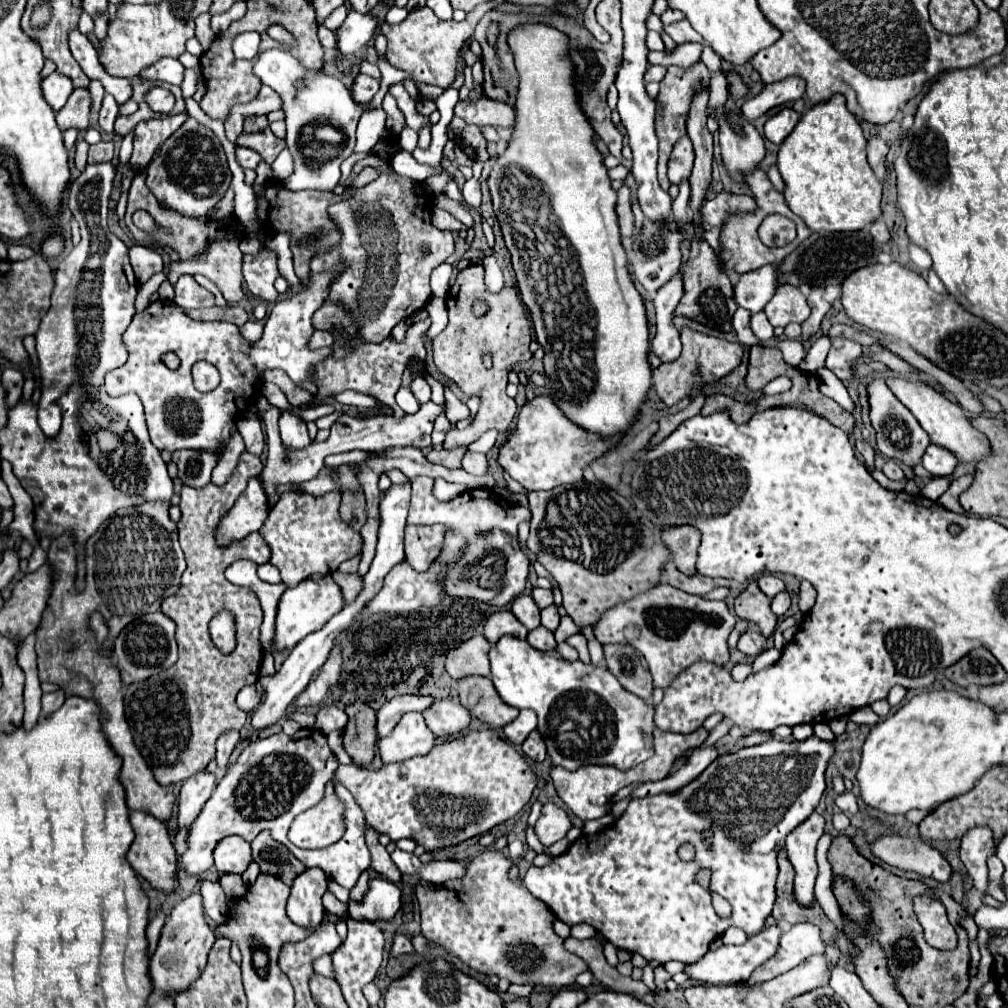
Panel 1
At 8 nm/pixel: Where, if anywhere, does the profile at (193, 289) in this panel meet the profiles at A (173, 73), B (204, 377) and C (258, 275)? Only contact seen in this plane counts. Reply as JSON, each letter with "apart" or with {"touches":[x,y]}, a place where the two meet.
{"A":"apart","B":"apart","C":"apart"}

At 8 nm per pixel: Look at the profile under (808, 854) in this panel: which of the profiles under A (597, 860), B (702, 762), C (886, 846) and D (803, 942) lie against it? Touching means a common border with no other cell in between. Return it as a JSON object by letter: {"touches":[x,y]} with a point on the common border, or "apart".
{"A":{"touches":[798,825]},"B":"apart","C":"apart","D":"apart"}

